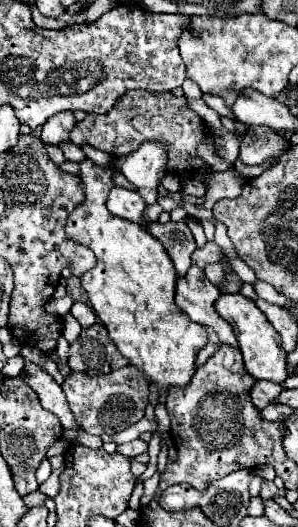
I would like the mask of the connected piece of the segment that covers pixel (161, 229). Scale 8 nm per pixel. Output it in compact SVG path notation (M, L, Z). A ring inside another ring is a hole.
M151 222L147 230L165 246L167 254L171 256L177 274L185 276L191 266L191 254L195 252L195 238L185 222Z

